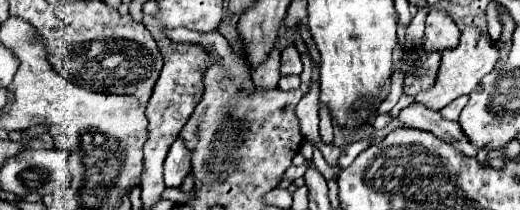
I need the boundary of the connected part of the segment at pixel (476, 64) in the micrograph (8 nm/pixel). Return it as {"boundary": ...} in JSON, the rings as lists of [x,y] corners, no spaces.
{"boundary":[[[465,28],[463,34],[461,34],[461,40],[459,40],[459,46],[453,48],[453,50],[443,50],[441,52],[439,74],[443,74],[445,82],[437,74],[435,84],[429,90],[419,92],[415,96],[415,100],[425,104],[429,110],[439,112],[447,104],[451,104],[455,98],[459,98],[463,94],[471,94],[475,90],[481,90],[481,78],[495,68],[497,60],[499,60],[499,52],[497,52],[495,44],[489,38],[485,38],[477,28]]]}

